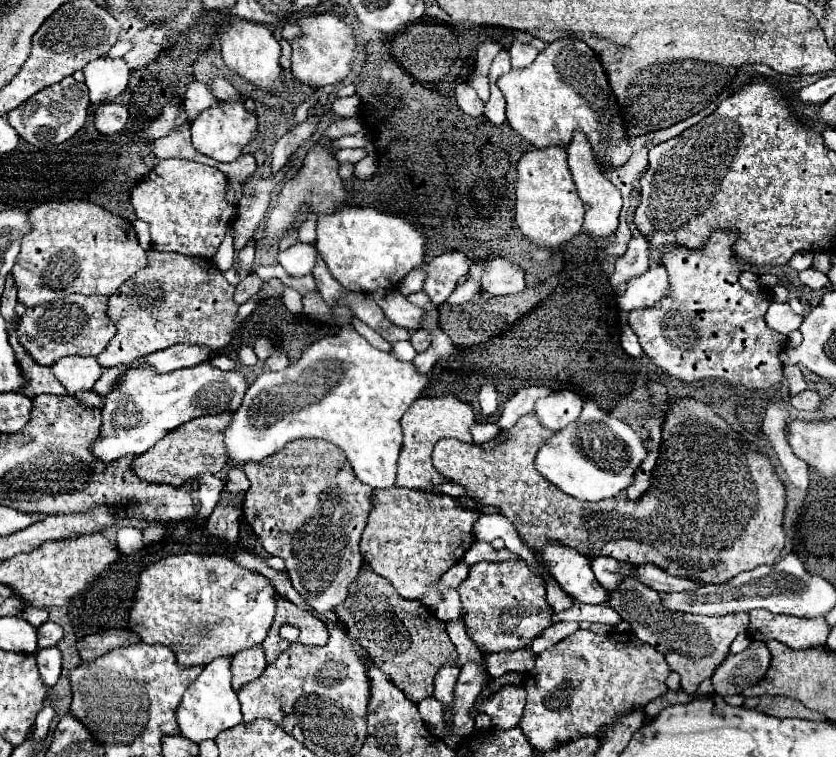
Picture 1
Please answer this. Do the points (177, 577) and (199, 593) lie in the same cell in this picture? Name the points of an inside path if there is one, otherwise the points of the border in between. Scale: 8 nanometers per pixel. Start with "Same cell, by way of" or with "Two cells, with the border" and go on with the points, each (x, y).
Same cell, by way of (189, 584)

